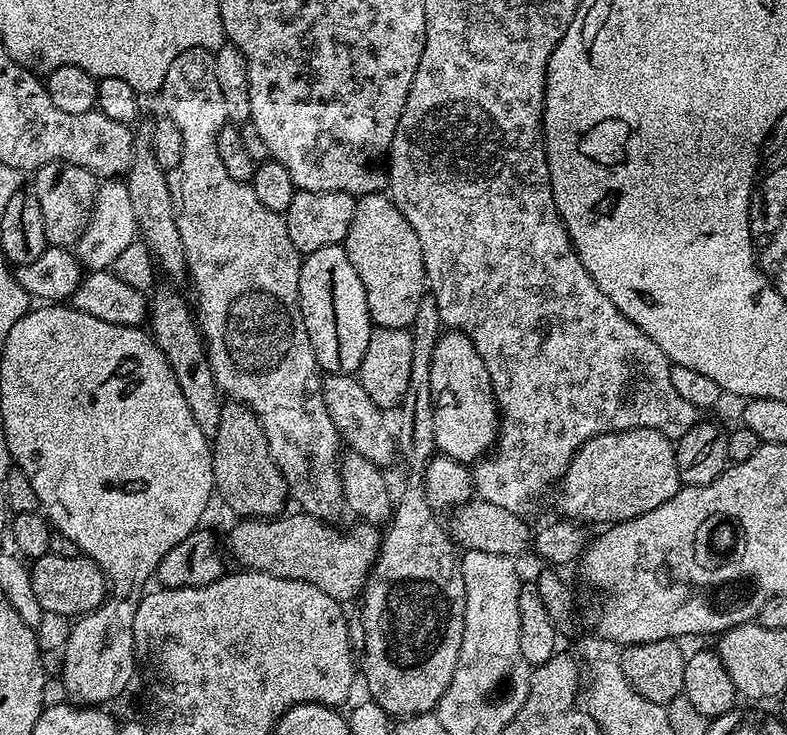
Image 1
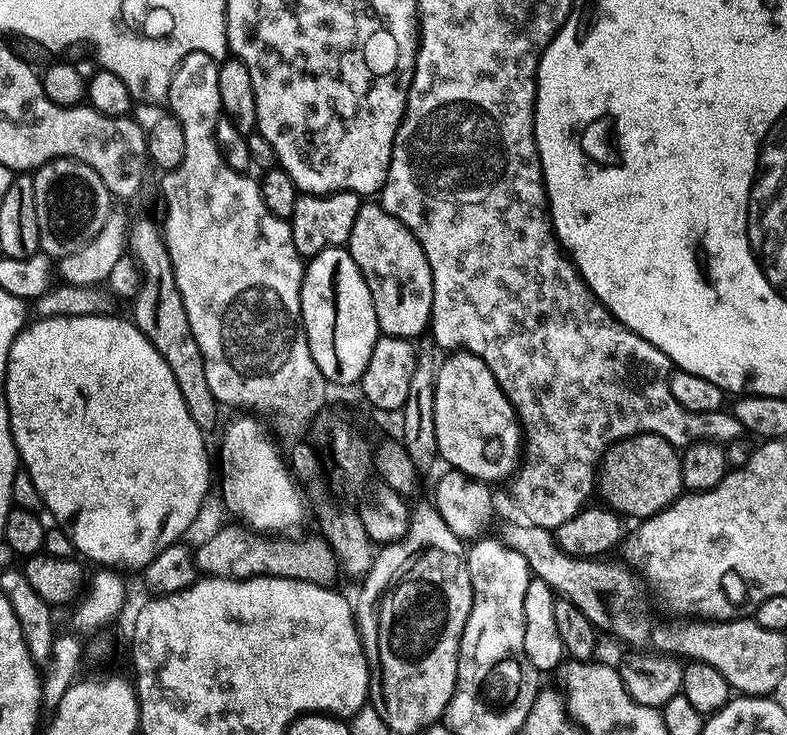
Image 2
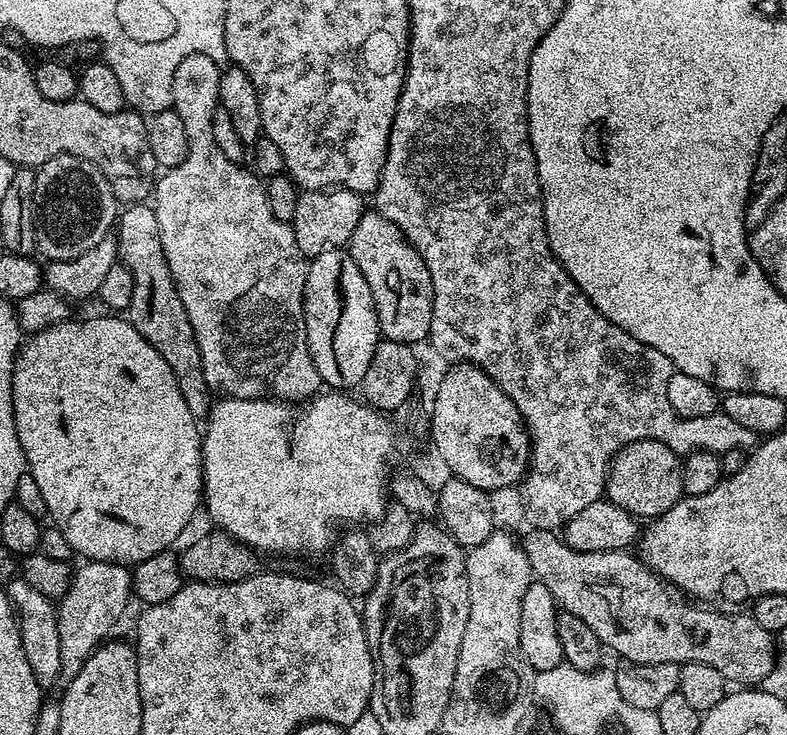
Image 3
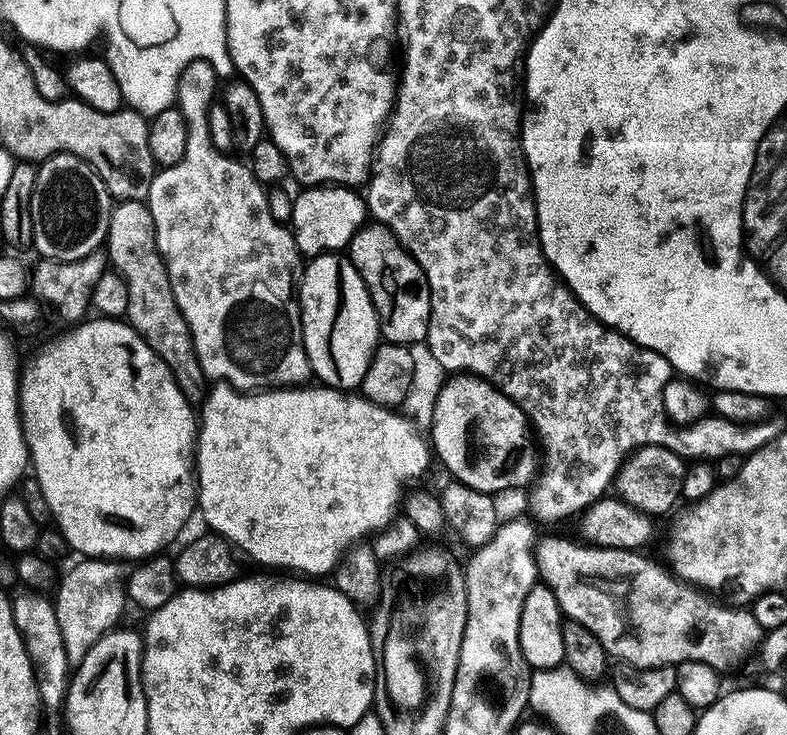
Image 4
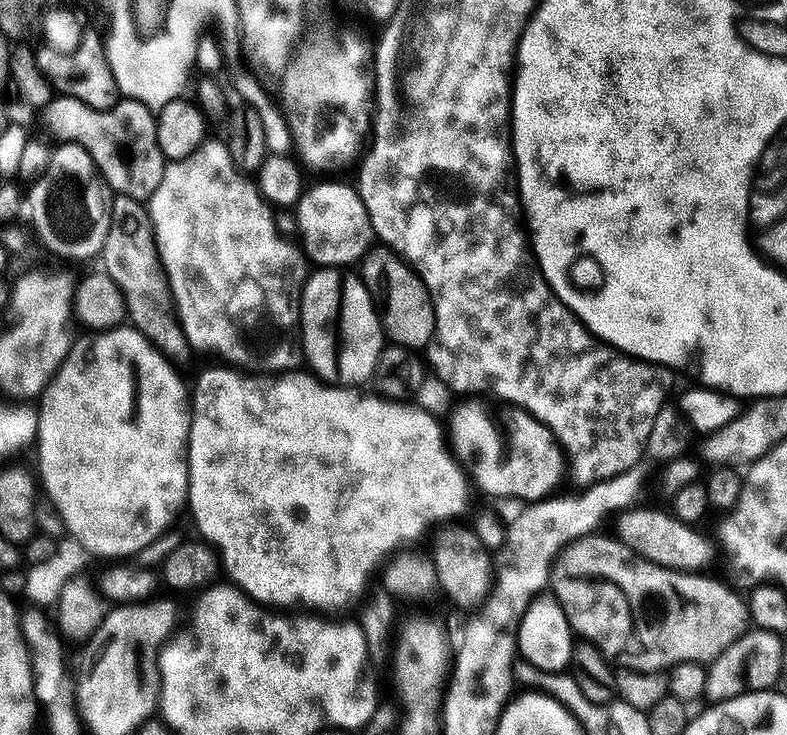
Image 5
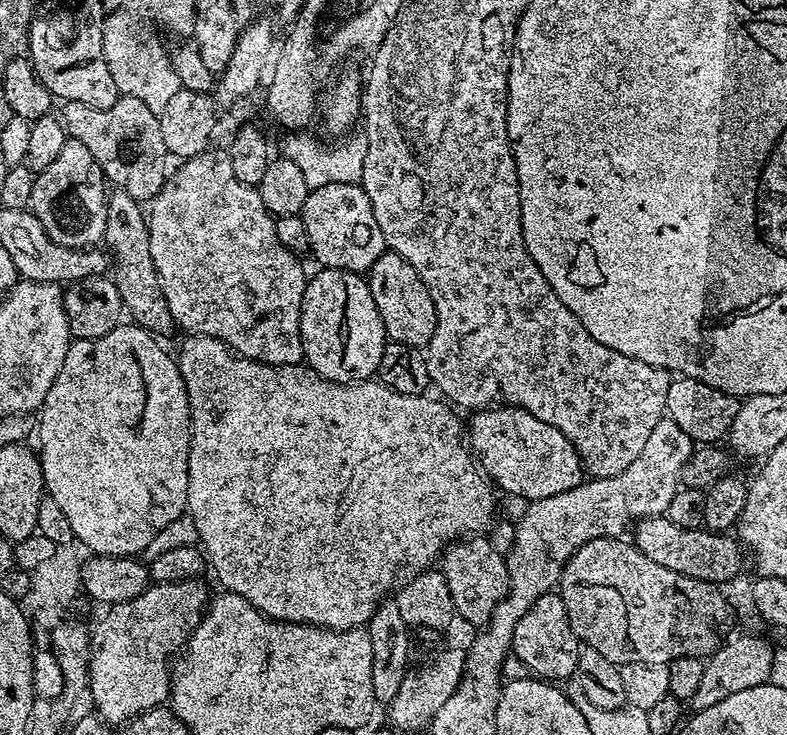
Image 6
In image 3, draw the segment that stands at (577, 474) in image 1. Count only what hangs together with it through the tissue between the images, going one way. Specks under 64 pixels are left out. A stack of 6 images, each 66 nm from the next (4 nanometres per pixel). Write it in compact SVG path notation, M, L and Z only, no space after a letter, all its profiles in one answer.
M639 440L627 444L608 465L606 496L613 504L637 518L655 518L666 514L684 496L682 460L670 446L657 440Z

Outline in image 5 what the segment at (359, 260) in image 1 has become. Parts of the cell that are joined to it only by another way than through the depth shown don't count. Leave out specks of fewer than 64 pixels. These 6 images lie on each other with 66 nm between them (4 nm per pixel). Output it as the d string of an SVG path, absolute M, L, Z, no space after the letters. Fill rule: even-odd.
M373 246L364 255L358 268L380 314L385 337L397 348L424 350L432 343L436 329L434 306L424 280L398 252L387 246ZM361 267L361 268L360 268Z

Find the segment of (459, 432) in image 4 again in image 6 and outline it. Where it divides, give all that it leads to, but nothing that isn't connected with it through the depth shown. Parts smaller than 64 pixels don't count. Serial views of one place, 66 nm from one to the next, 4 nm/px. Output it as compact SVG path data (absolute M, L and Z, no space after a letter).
M492 406L477 412L472 425L467 425L466 444L483 475L501 493L509 492L531 502L577 488L585 479L575 446L550 422L542 422L542 418L515 406Z

